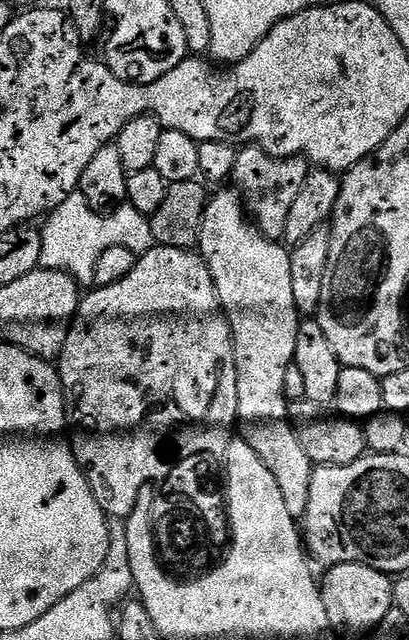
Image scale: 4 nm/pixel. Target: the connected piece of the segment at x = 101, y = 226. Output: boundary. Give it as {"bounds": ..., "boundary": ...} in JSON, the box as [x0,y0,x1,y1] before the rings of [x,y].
{"bounds":[40,190,156,288],"boundary":[[[76,190],[68,196],[55,211],[49,212],[41,224],[42,248],[40,264],[48,271],[68,273],[83,288],[94,287],[96,261],[104,254],[104,249],[112,249],[112,245],[124,245],[124,249],[132,249],[138,256],[156,246],[152,235],[152,225],[148,216],[134,207],[123,205],[114,208],[112,213],[103,213],[92,209],[88,201]]]}

